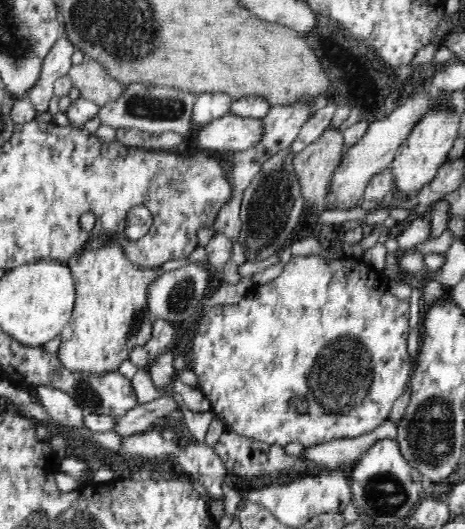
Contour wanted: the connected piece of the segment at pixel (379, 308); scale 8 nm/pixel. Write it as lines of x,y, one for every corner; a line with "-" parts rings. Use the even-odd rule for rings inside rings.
292,255
279,276
269,283
254,285
237,304
215,307
211,314
199,323
197,334
193,338
193,353
191,354
191,364
188,363
188,367
197,375
199,389
211,403
212,411
217,412
216,415
221,420
225,420
224,426
229,426
229,431
236,432
247,439
283,447
291,443
299,443
309,448
330,441
358,438
375,430
383,421
386,421
394,402
404,393
405,389
410,387
415,360
411,360
411,356
407,354
409,318
410,302
394,297
389,291
389,278
383,271
377,270
363,258
353,260
339,258
328,261
319,255
-
291,398
295,398
295,400
305,398
309,402
307,412
301,414
295,406
295,400
291,402

